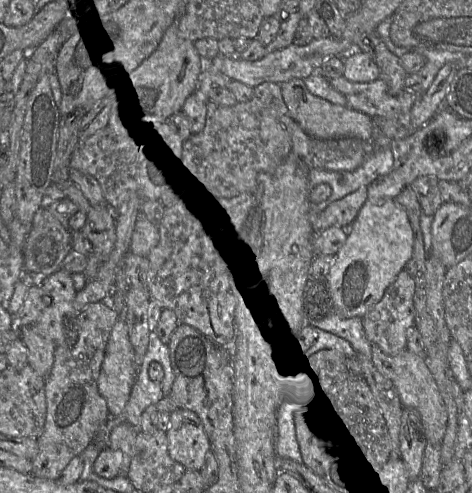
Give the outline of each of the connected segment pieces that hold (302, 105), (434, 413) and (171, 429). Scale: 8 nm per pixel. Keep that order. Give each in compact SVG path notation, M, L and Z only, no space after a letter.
M302 79L283 82L280 87L291 118L309 135L320 139L352 137L362 141L372 140L373 120L368 115L313 95Z
M372 346L371 361L376 369L392 382L400 396L402 406L418 411L426 441L441 446L447 429L448 412L424 356L410 352L408 349L399 355L390 356L376 346Z
M180 408L173 411L165 433L170 457L186 469L201 471L212 446L197 414Z

